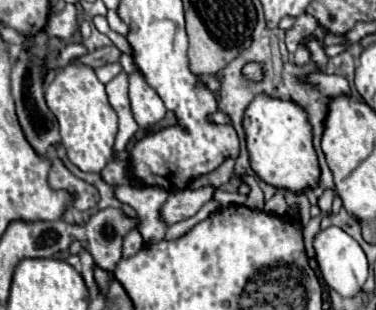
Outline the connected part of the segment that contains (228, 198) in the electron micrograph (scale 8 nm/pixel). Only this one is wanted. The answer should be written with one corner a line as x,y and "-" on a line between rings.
218,189
215,191
213,198
221,198
221,205
227,207
232,204
245,204
247,195
240,194
239,192
226,192

